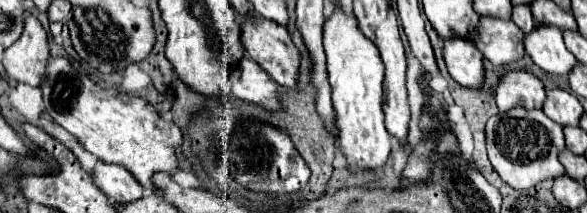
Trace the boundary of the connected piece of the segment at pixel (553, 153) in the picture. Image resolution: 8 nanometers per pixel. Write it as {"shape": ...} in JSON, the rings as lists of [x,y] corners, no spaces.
{"shape":[[[516,105],[506,113],[490,117],[486,123],[486,147],[498,175],[514,189],[530,189],[542,179],[554,179],[566,173],[558,161],[558,153],[566,147],[562,127],[546,117],[542,109]]]}

